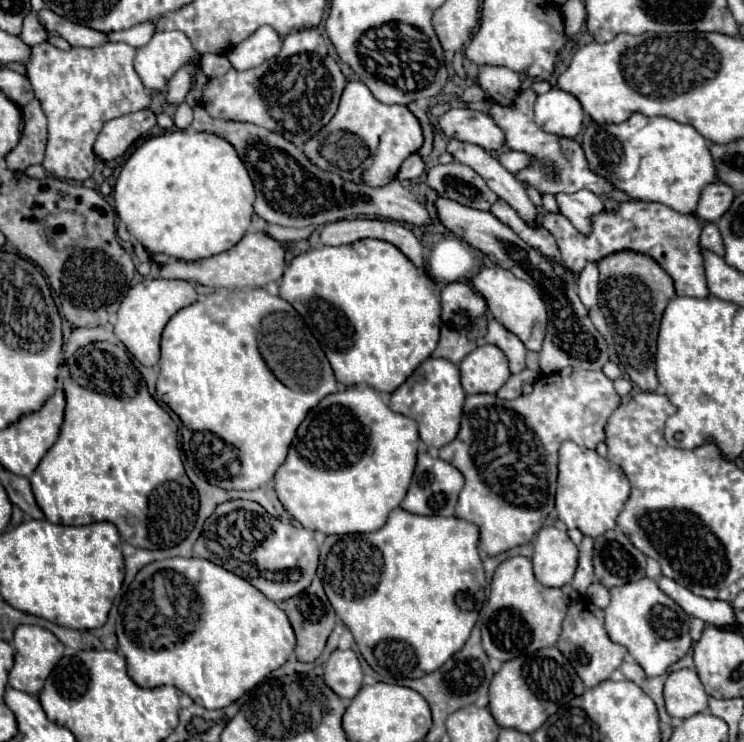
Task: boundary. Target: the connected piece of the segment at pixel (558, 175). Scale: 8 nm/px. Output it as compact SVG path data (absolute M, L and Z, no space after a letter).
M527 88L527 90L519 92L519 96L515 98L515 102L511 106L501 106L497 102L491 102L489 110L487 110L489 118L493 118L493 122L505 132L505 146L509 150L525 152L533 160L527 168L517 172L515 178L521 184L527 184L527 186L535 188L539 194L557 196L561 192L573 194L573 192L579 192L579 190L591 190L599 198L605 198L609 192L613 192L615 186L609 180L605 180L603 176L597 176L589 168L589 162L585 160L585 152L583 152L583 148L581 148L581 144L577 140L547 134L533 122L535 98L537 98L535 90Z

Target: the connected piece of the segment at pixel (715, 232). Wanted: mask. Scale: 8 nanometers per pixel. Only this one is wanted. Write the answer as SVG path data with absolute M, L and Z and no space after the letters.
M705 224L703 232L701 232L701 248L713 250L715 254L723 256L725 254L725 246L723 246L723 238L719 234L719 228L715 224Z

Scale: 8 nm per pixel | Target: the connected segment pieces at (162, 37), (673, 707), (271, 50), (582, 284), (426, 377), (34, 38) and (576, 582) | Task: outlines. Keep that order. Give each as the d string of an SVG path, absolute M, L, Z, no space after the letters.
M177 30L155 32L149 44L141 46L135 56L135 72L149 90L165 90L169 78L185 64L199 68L201 54L191 46L191 40Z
M677 670L665 682L667 714L675 718L689 718L707 710L707 694L695 670Z
M261 26L257 28L257 32L253 32L253 36L245 38L241 44L231 48L227 52L227 58L235 70L249 70L277 56L279 50L281 50L281 36L273 28Z
M589 262L585 264L585 268L581 270L581 276L577 280L577 292L581 302L591 308L593 304L597 304L597 294L599 294L599 272L597 272L597 262Z
M427 358L405 380L405 384L401 384L391 394L389 408L393 412L413 418L419 424L419 436L427 446L443 448L445 444L453 442L459 432L463 402L465 402L465 392L459 382L459 368L445 358Z
M31 12L29 16L25 16L25 20L23 20L23 30L21 30L21 40L25 42L25 44L29 44L29 46L33 46L33 44L41 44L41 42L45 42L47 40L47 30L43 28L43 24L39 22L39 18Z
M585 536L583 542L579 544L579 566L577 566L577 572L573 576L571 586L577 592L585 594L585 590L593 582L595 582L595 574L593 574L593 540L589 536Z

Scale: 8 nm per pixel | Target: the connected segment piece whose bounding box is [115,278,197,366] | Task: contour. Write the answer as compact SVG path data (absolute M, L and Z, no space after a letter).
M143 280L137 286L131 286L125 294L125 300L117 312L115 336L127 346L135 360L139 360L143 366L155 366L159 362L159 338L167 320L193 302L197 302L197 292L193 284L185 280Z

